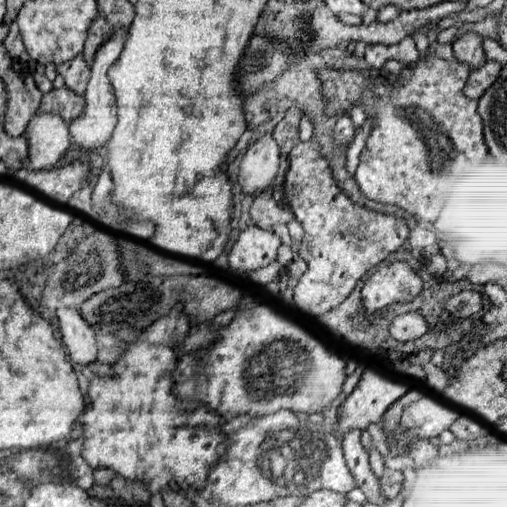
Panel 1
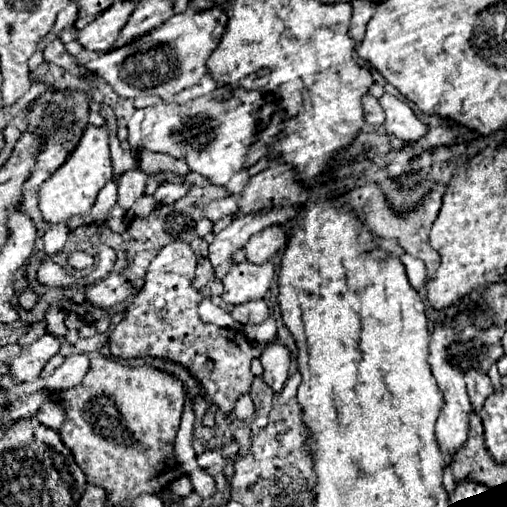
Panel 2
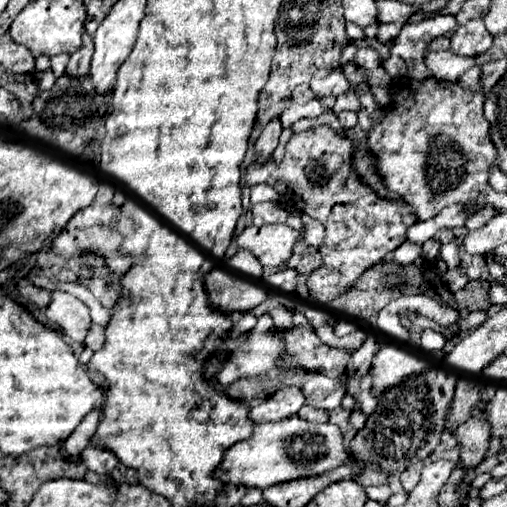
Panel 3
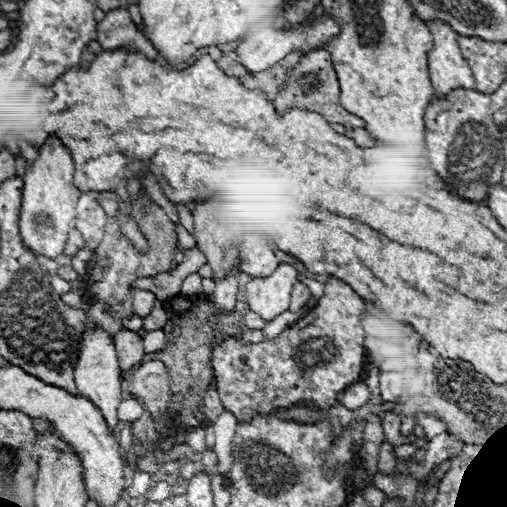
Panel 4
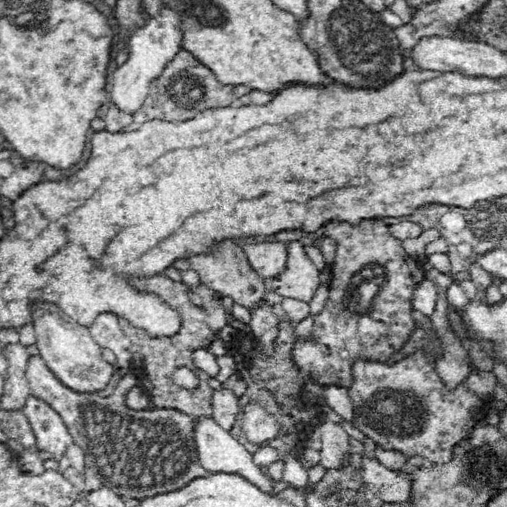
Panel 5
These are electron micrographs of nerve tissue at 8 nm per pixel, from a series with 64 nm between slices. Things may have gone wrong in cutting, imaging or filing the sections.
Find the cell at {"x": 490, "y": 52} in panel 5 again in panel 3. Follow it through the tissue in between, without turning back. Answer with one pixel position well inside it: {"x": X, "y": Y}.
{"x": 117, "y": 36}

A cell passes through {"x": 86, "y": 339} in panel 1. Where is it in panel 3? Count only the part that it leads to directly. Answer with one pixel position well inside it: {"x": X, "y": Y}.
{"x": 73, "y": 315}

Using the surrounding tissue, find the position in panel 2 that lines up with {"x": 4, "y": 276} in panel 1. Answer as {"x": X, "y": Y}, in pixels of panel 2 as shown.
{"x": 484, "y": 144}

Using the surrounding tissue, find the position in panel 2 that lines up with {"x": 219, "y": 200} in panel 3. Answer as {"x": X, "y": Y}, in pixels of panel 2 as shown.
{"x": 301, "y": 308}

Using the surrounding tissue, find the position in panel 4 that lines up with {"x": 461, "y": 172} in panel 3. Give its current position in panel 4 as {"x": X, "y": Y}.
{"x": 263, "y": 483}

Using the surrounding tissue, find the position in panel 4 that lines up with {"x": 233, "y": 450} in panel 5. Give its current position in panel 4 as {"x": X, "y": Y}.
{"x": 110, "y": 390}

